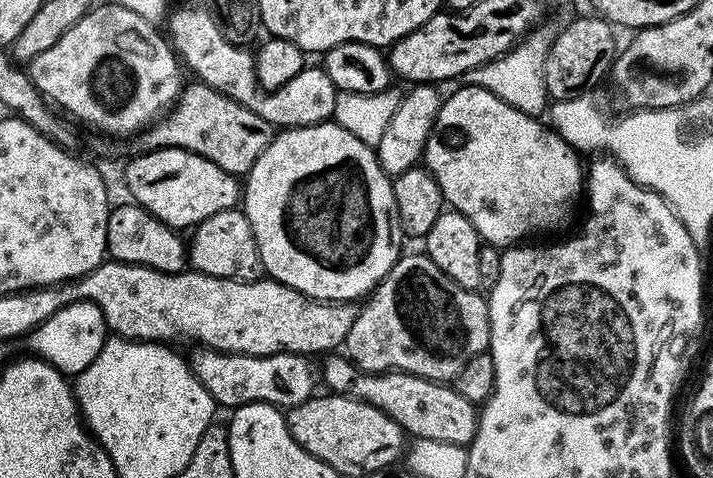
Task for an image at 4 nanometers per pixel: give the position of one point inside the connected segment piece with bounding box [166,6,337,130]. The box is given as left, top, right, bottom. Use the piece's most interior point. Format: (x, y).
(197, 38)

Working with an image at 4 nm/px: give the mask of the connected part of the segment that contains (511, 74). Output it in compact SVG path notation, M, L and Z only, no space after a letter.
M543 26L537 27L528 33L515 48L512 48L497 60L492 60L480 68L470 70L466 77L467 83L473 88L485 88L490 90L502 102L522 110L528 116L539 117L540 111L547 109L550 97L544 85L544 67L546 66L546 54L552 45L553 33L547 32Z

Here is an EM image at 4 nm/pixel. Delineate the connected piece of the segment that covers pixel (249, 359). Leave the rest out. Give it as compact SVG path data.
M207 346L195 350L197 352L190 356L193 374L212 395L213 401L217 405L225 404L228 410L250 402L274 404L281 410L287 410L309 400L318 388L317 373L316 376L312 373L313 361L307 356L294 352L279 352L269 356L234 356L227 352L216 352Z

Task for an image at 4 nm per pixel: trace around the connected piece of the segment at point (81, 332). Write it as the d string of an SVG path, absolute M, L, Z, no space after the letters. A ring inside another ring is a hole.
M79 300L62 306L46 322L42 322L31 332L27 333L28 348L33 357L39 358L55 366L69 378L80 375L102 350L102 346L110 338L110 329L102 310L92 300Z

